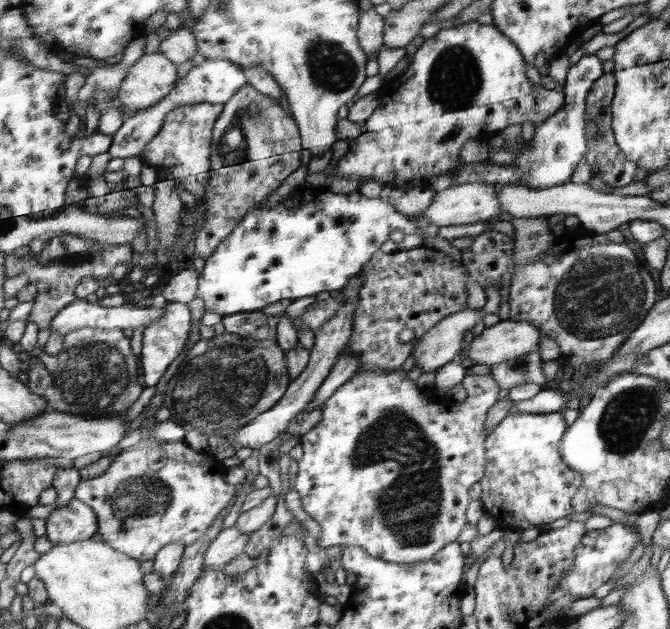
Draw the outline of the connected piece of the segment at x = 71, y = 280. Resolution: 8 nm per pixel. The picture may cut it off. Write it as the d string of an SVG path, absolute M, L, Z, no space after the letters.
M59 234L48 241L38 259L17 258L10 253L5 259L5 270L8 278L18 275L26 275L29 284L37 286L36 302L28 313L27 320L38 325L39 333L37 342L39 348L44 351L44 345L51 335L51 322L64 308L67 308L77 297L74 295L75 286L81 283L84 277L95 279L109 279L113 268L121 263L130 264L132 249L131 244L100 244L91 238L82 238L69 234Z

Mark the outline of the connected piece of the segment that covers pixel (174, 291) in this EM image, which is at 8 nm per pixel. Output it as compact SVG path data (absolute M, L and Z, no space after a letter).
M194 267L184 269L166 278L166 285L162 288L167 303L188 305L197 298L199 273Z

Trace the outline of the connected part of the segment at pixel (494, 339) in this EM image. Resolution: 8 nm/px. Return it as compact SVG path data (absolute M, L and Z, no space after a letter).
M500 320L486 327L480 336L468 343L466 356L476 364L493 365L520 358L533 350L539 351L542 334L538 327L526 321Z

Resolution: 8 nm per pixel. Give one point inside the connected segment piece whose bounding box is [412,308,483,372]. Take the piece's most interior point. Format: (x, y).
(442, 344)

